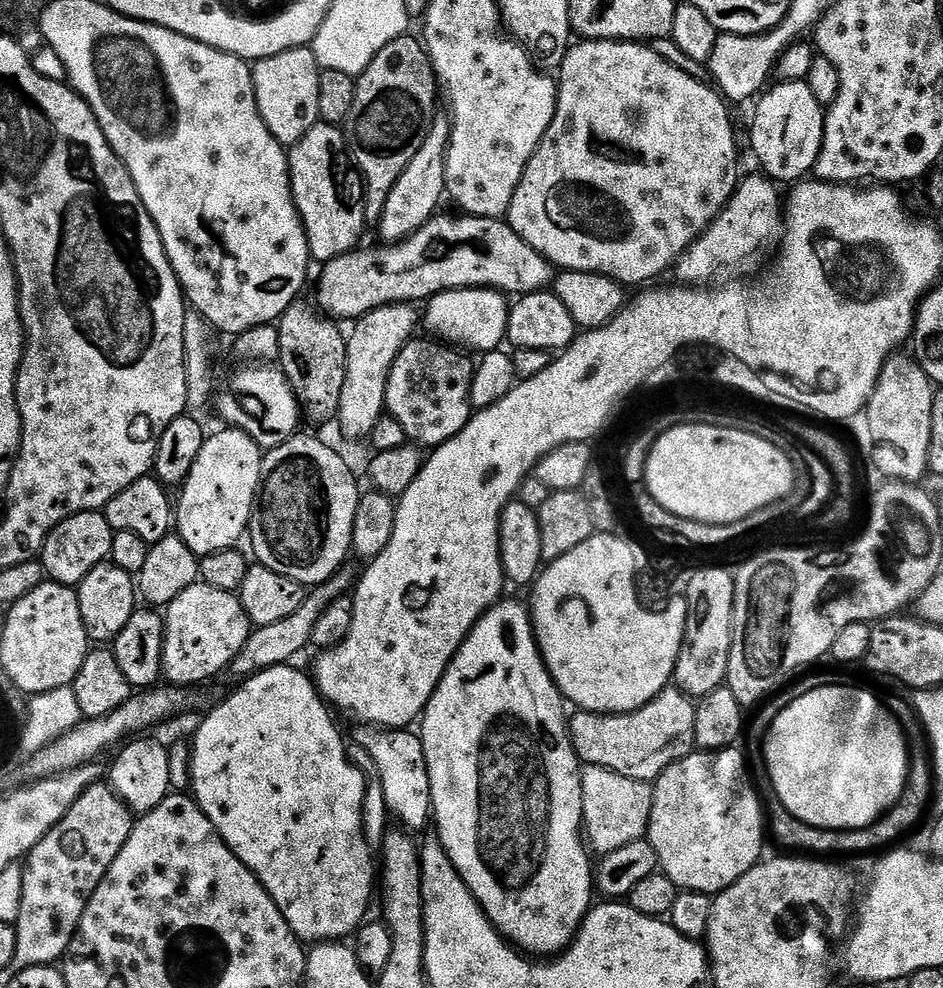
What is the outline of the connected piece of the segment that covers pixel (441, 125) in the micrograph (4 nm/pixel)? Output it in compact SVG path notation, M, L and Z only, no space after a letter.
M444 114L437 115L432 123L432 129L428 135L428 141L410 158L406 170L394 182L394 186L388 191L386 206L382 210L382 218L378 225L381 241L399 242L408 236L414 235L427 220L437 215L440 199L445 199L446 162L448 161L448 140L452 136L452 125L449 117Z

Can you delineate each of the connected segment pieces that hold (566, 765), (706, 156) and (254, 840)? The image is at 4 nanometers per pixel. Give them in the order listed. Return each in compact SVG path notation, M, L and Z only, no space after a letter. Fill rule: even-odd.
M501 599L499 602L489 608L481 620L476 623L470 630L470 634L462 642L462 646L456 652L456 657L450 662L450 666L445 670L444 677L441 678L438 687L435 688L434 694L431 696L430 702L424 709L424 714L420 719L420 737L423 742L423 753L426 754L427 770L430 771L430 786L432 809L434 813L434 826L436 824L435 835L438 837L440 845L446 850L446 854L450 858L450 862L454 862L454 866L458 870L458 874L466 882L466 886L474 894L474 898L480 903L480 908L486 915L488 920L500 932L500 935L508 941L509 944L515 946L521 953L531 954L536 958L552 958L564 951L571 944L573 938L576 937L576 932L580 928L580 923L584 917L588 915L593 907L594 899L592 900L592 892L594 896L594 864L593 861L588 861L590 857L589 849L586 847L585 841L582 839L582 825L584 823L584 799L582 798L582 765L579 758L576 756L576 751L572 745L572 740L566 734L566 712L564 716L564 708L566 709L566 701L563 694L558 690L558 686L554 682L554 678L548 673L548 667L544 665L544 659L540 653L540 647L536 644L536 632L532 629L532 617L529 609L524 608L516 600Z
M584 40L579 43L571 45L560 64L554 122L550 122L539 150L530 158L522 174L522 182L514 194L506 220L527 244L534 246L534 250L538 250L538 254L546 257L548 263L557 269L597 272L624 286L644 284L647 280L662 275L672 263L677 263L690 245L703 235L712 220L727 207L728 200L738 187L742 171L736 161L736 132L728 117L729 105L715 87L678 70L678 66L666 62L666 58L659 56L651 46L618 40Z
M291 663L274 666L270 670L262 670L258 674L247 677L237 692L232 692L204 721L190 741L191 749L191 785L190 792L196 804L204 811L206 818L214 822L218 834L230 846L230 850L249 870L262 882L262 886L270 894L270 898L278 906L282 918L290 926L290 930L301 942L340 942L351 937L365 923L369 915L368 903L374 896L374 868L372 872L372 854L368 839L364 837L362 826L362 802L364 801L364 774L359 772L348 761L346 740L340 737L336 724L332 721L333 713L323 696L320 695L313 677L298 669Z

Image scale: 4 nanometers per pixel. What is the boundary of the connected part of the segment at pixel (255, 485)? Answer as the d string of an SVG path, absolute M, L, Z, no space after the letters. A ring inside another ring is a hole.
M239 428L223 430L205 439L194 470L179 489L180 504L178 500L174 508L175 535L199 558L235 549L243 536L245 539L260 490L260 445Z

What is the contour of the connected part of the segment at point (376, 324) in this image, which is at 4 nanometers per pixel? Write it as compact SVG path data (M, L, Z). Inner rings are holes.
M411 303L387 304L359 317L347 333L346 382L342 382L342 398L338 421L340 428L352 440L371 437L374 426L385 415L386 382L394 366L394 358L413 339L412 332L418 328L418 312Z

